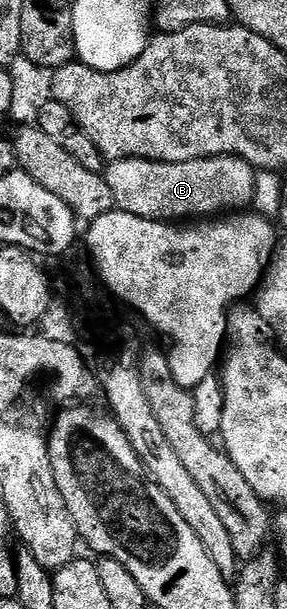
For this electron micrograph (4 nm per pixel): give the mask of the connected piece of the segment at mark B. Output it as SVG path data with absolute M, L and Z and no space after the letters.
M127 157L111 162L103 170L102 176L114 195L115 208L119 212L151 221L176 223L181 219L208 219L213 215L224 215L251 206L256 174L257 170L241 157L207 157L186 163Z

